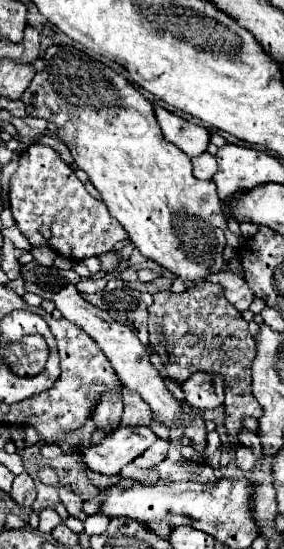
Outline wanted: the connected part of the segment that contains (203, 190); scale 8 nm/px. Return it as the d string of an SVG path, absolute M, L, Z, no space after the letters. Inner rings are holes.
M53 45L45 51L43 59L45 69L35 75L27 93L21 95L27 115L57 125L59 139L69 147L79 169L89 175L109 207L109 213L123 225L141 255L169 269L177 277L191 281L191 285L205 281L205 275L209 273L221 271L225 247L223 231L227 227L223 203L217 199L217 189L211 181L193 177L191 159L181 153L179 147L173 147L163 139L153 105L123 75L99 61L83 61L81 55L67 47Z

